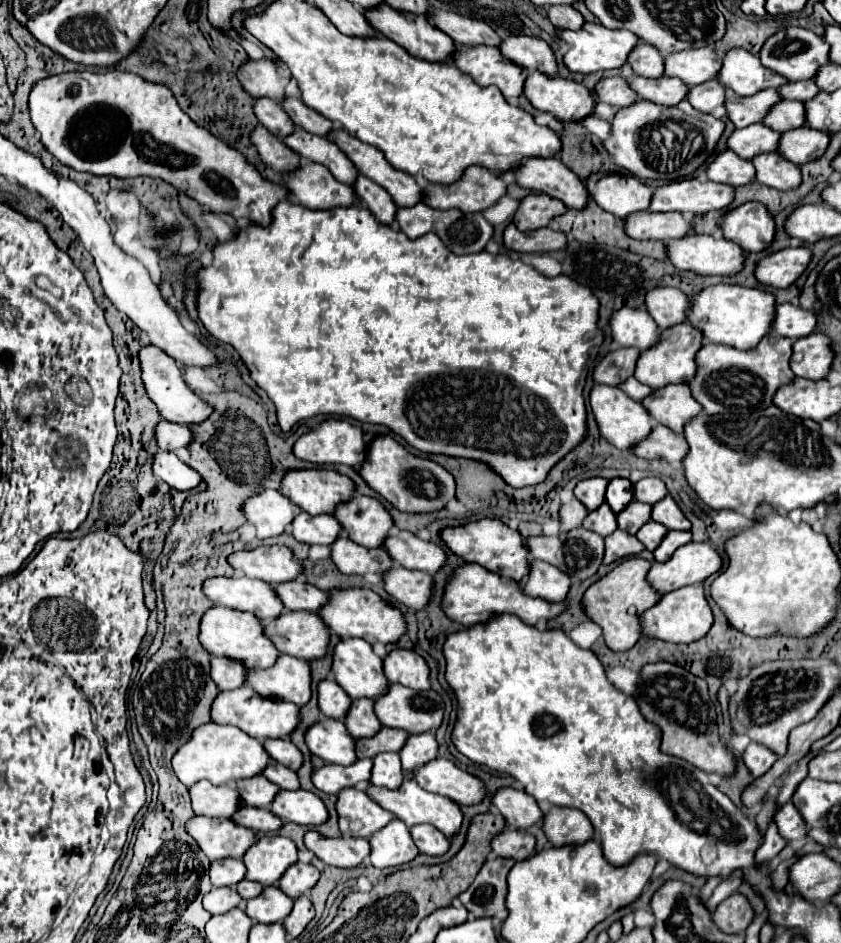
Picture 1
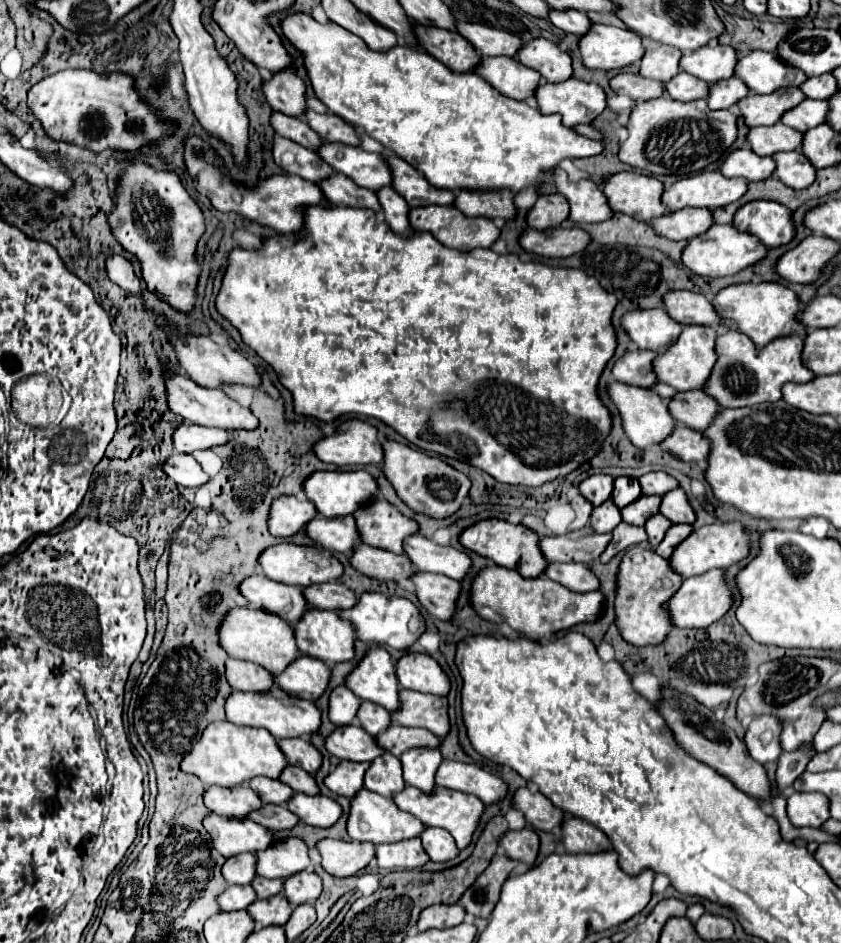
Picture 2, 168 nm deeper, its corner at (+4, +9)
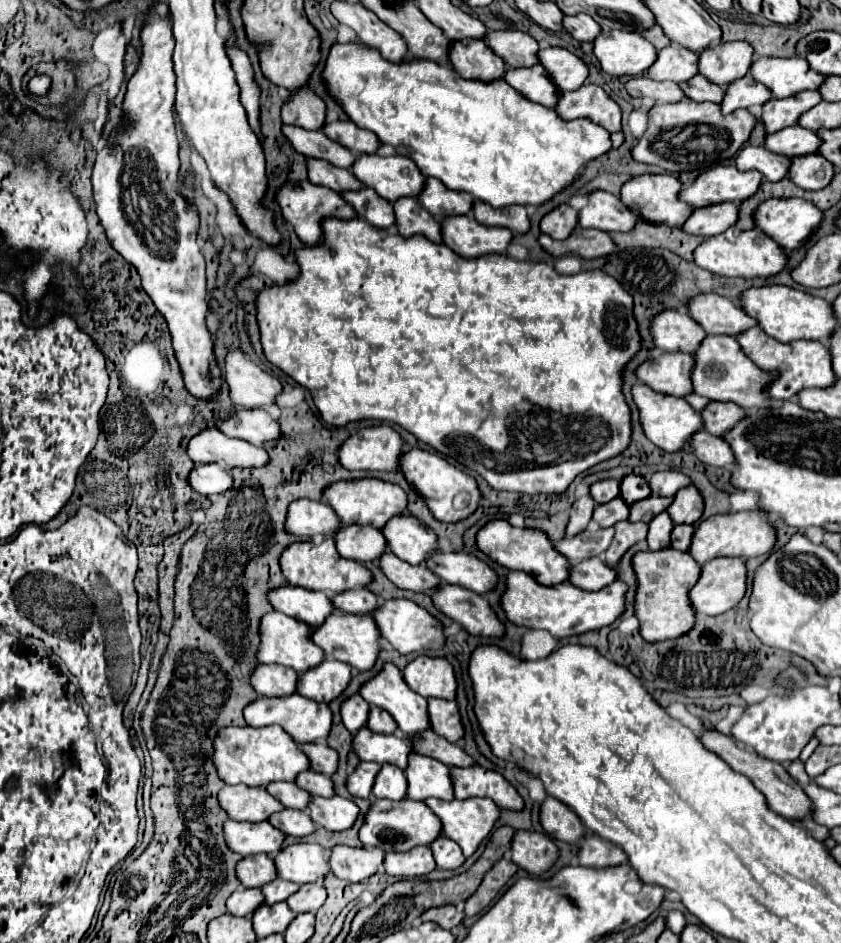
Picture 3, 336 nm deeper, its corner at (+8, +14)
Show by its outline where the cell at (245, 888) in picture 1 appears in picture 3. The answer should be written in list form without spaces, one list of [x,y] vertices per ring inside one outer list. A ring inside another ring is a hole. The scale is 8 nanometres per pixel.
[[[274,880],[272,884],[266,884],[266,888],[262,888],[266,904],[276,904],[276,902],[284,902],[286,898],[290,898],[294,892],[298,890],[298,884],[292,882],[284,882],[284,880]]]

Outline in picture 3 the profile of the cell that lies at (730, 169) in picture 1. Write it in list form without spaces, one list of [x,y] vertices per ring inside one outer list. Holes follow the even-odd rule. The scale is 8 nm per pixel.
[[[744,146],[736,156],[736,166],[740,170],[758,170],[766,180],[778,182],[788,176],[792,160],[782,154],[774,154],[762,146]]]

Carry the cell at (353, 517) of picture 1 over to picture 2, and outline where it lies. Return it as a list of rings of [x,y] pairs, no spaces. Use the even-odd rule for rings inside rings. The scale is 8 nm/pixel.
[[[386,499],[370,501],[366,509],[358,509],[358,513],[352,515],[358,521],[358,533],[362,533],[362,543],[392,553],[404,553],[402,539],[418,533],[418,523],[404,517]]]

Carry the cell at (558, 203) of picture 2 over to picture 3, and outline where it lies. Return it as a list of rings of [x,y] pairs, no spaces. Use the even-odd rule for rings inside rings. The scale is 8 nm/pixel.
[[[562,204],[542,218],[540,230],[554,240],[564,240],[574,232],[576,224],[578,224],[578,210],[574,210],[568,204]]]

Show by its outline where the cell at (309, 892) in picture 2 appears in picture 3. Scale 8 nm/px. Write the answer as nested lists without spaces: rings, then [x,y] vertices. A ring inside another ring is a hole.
[[[304,884],[296,894],[292,894],[288,900],[288,906],[296,914],[304,912],[318,912],[318,908],[326,902],[326,888],[322,884]]]

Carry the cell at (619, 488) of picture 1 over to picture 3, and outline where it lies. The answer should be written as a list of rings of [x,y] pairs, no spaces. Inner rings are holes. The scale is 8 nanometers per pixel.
[[[630,474],[620,484],[620,496],[626,504],[634,504],[636,500],[642,500],[642,498],[650,496],[650,486],[642,476]]]

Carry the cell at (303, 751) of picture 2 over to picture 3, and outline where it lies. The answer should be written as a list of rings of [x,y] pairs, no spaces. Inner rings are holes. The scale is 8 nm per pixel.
[[[318,740],[314,744],[302,744],[304,754],[310,758],[312,770],[326,774],[326,776],[334,776],[338,770],[338,752],[334,748],[328,746],[326,740]]]

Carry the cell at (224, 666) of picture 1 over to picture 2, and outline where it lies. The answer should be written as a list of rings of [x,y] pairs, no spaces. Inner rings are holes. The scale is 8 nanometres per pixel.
[[[240,659],[226,661],[226,679],[230,681],[230,687],[238,691],[266,693],[274,685],[270,671],[250,661],[240,661]]]

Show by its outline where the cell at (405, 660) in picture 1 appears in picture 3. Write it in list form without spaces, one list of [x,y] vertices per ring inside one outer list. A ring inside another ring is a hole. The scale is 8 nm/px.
[[[418,656],[402,672],[406,684],[424,698],[456,698],[456,676],[454,668],[446,658]]]

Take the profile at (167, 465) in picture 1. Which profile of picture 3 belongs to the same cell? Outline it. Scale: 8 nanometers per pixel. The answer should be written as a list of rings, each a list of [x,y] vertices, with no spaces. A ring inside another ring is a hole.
[[[200,464],[190,472],[190,484],[200,494],[224,494],[234,488],[234,478],[220,464]]]

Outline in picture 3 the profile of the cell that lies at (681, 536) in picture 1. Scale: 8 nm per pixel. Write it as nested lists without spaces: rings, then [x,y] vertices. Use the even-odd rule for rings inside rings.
[[[678,524],[672,530],[672,546],[680,552],[688,552],[690,544],[692,544],[692,534],[694,534],[694,526],[686,526],[686,524]]]

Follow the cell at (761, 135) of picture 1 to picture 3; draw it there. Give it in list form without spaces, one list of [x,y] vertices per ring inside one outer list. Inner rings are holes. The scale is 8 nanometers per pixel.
[[[790,126],[790,128],[784,128],[782,132],[768,134],[764,146],[776,154],[794,158],[794,156],[816,154],[818,148],[822,146],[822,140],[812,130],[806,130],[802,126]]]

